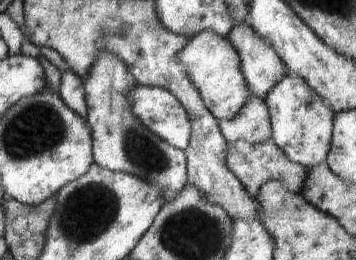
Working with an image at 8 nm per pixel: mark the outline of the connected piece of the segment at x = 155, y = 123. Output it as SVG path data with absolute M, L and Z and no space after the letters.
M135 84L135 90L131 90L131 110L157 138L184 151L190 145L190 116L172 91Z

